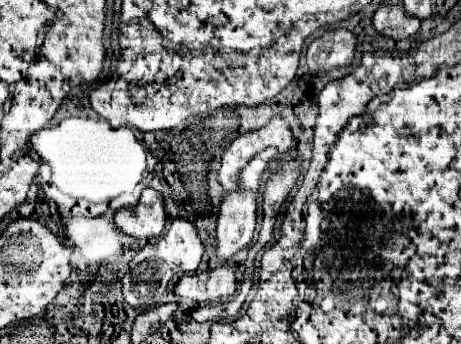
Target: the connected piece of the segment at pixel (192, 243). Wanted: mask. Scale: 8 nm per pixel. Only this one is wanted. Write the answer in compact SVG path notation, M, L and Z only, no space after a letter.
M175 218L171 222L171 228L157 240L147 242L131 260L129 272L123 276L123 296L131 306L137 308L149 308L153 306L165 292L169 282L175 278L181 278L183 274L195 272L201 256L205 252L203 240L197 234L195 220L189 218Z

